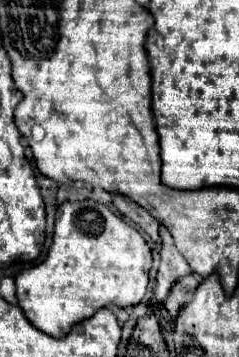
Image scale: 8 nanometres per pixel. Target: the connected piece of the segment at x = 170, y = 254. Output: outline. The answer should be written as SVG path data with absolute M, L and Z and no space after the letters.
M161 226L159 230L161 234L161 266L159 266L159 272L157 272L157 286L155 286L155 300L159 304L165 304L169 292L171 292L171 286L181 278L181 276L187 276L191 274L191 268L187 264L187 260L177 252L175 244L173 244L173 238L171 234Z

